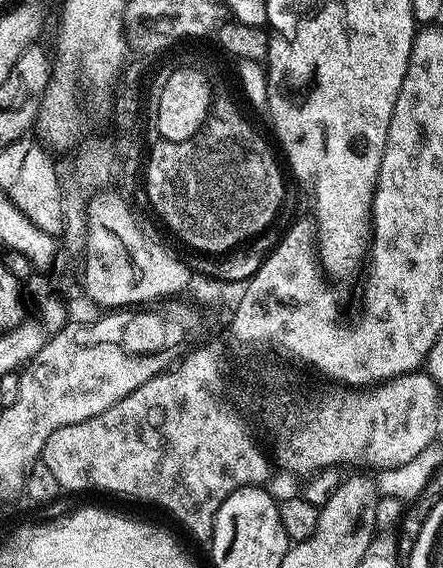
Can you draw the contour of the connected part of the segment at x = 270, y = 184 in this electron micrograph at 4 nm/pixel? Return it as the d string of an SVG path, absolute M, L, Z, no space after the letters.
M215 96L213 98L213 100L211 100L210 113L209 113L209 115L206 116L206 121L200 127L200 131L196 131L196 135L192 135L192 139L184 139L183 141L167 141L164 145L158 145L158 148L153 150L152 152L154 152L154 158L151 162L148 162L150 165L150 195L153 198L153 201L156 204L156 206L158 207L158 209L161 210L162 216L164 216L164 218L166 218L166 221L169 221L169 224L168 224L166 229L169 230L169 232L171 234L175 233L175 235L178 236L179 239L182 240L184 244L191 245L191 247L194 249L199 249L199 251L200 251L199 254L202 254L202 255L221 255L224 253L229 253L230 250L236 249L236 248L238 248L239 245L249 241L251 237L259 237L259 235L261 235L261 233L265 233L265 232L267 232L267 230L269 230L271 228L270 224L272 224L273 221L277 219L278 212L280 212L282 209L282 200L284 200L286 197L286 185L284 182L282 182L283 166L280 164L280 161L279 161L280 166L278 166L278 161L276 158L274 158L274 153L272 150L270 150L269 143L266 142L265 139L262 138L261 135L258 134L257 131L254 130L253 127L250 126L249 123L246 122L245 119L242 118L240 114L238 114L237 107L234 106L233 103L230 102L229 99L226 97Z

